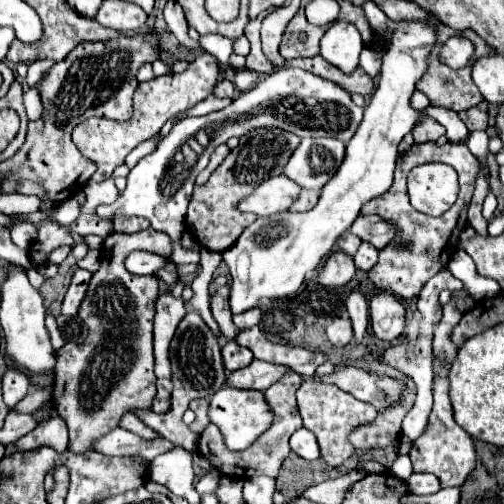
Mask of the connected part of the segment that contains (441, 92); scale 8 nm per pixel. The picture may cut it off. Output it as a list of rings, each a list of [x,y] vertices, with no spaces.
[[[441,21],[435,23],[433,29],[437,31],[437,39],[429,55],[429,59],[427,59],[427,71],[425,71],[425,75],[417,81],[417,89],[423,91],[423,93],[429,97],[431,105],[435,105],[435,107],[445,107],[445,109],[451,109],[451,111],[457,111],[457,113],[479,105],[479,103],[483,101],[483,97],[481,97],[479,89],[475,87],[475,83],[473,83],[473,79],[471,79],[471,63],[473,63],[473,61],[469,61],[469,65],[463,67],[463,69],[451,69],[451,67],[443,65],[443,63],[437,59],[437,49],[439,49],[439,45],[441,45],[447,37],[455,35],[455,31],[453,31],[451,27],[447,27],[445,23],[441,23]]]

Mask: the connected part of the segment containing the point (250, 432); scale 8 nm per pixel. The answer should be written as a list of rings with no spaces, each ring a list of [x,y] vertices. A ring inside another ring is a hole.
[[[223,387],[213,395],[209,403],[209,419],[213,425],[219,427],[223,441],[231,451],[243,451],[245,447],[249,447],[253,439],[257,439],[257,435],[261,435],[261,431],[269,427],[271,417],[273,413],[265,403],[265,395],[261,391],[241,391],[233,387]]]

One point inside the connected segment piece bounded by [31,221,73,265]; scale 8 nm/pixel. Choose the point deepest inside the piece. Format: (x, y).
(51, 235)

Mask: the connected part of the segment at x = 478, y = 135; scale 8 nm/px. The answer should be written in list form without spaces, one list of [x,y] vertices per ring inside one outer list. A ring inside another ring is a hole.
[[[477,130],[473,131],[469,135],[469,139],[466,141],[466,145],[473,155],[477,158],[483,159],[486,165],[486,176],[487,180],[490,179],[490,172],[487,163],[488,155],[490,154],[488,149],[489,137],[486,131]]]

